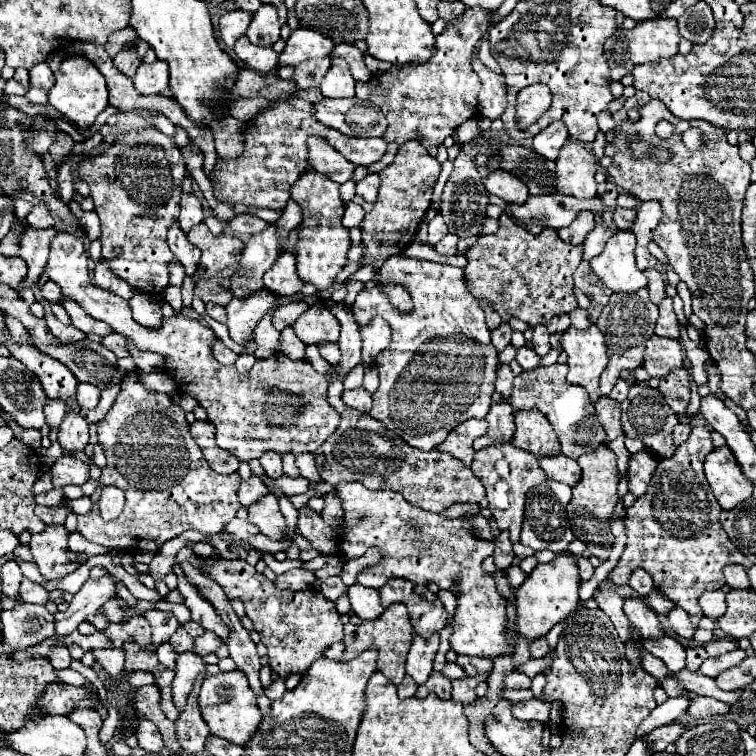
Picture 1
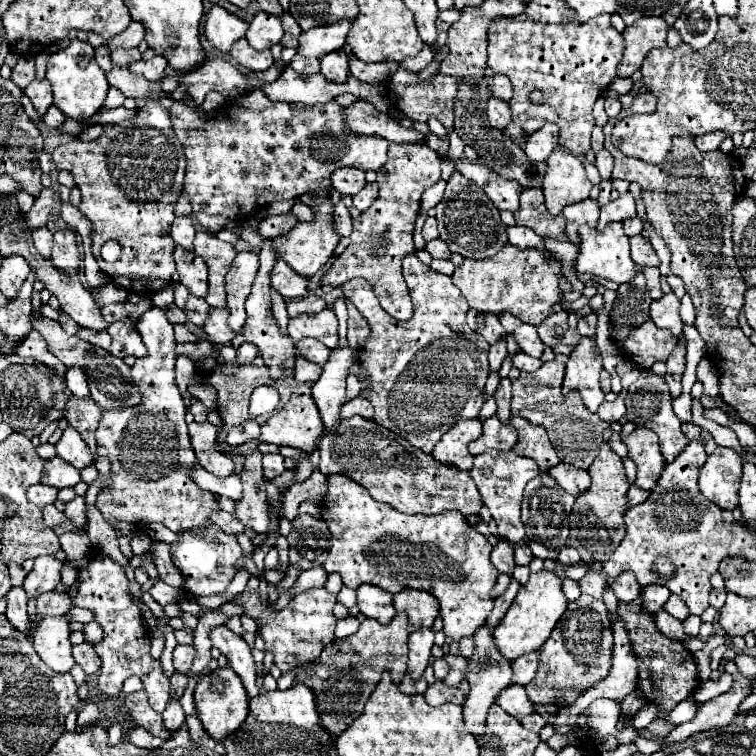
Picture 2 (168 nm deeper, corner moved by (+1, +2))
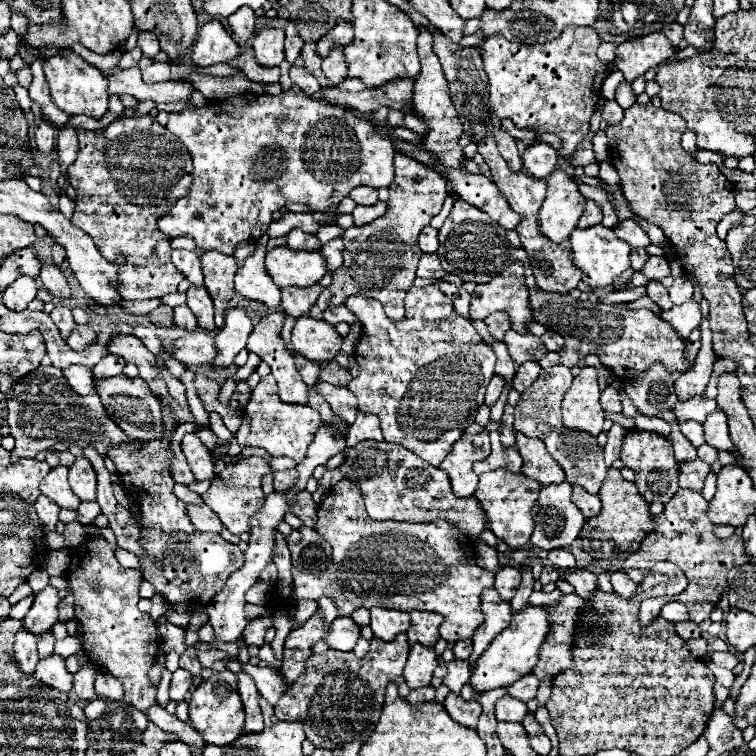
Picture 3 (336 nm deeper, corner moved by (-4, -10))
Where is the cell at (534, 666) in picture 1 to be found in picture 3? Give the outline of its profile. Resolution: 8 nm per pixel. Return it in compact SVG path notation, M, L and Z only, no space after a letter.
M451 660L451 662L447 662L447 668L449 668L449 674L443 678L443 684L453 694L459 694L461 692L461 686L467 684L469 678L471 678L469 664L467 664L467 660Z

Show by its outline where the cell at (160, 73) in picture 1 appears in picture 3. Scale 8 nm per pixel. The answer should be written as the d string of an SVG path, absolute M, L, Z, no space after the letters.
M155 62L143 70L145 82L165 82L169 80L169 62Z

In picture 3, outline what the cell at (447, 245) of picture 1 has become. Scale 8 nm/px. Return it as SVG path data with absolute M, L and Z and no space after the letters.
M423 254L417 266L419 278L445 278L449 272L441 268L441 260L437 254Z

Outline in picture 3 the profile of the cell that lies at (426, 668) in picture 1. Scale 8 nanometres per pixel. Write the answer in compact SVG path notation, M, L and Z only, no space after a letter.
M417 642L411 646L403 676L409 684L409 688L423 688L423 686L431 684L435 668L437 668L437 654L435 654L433 646L423 646Z

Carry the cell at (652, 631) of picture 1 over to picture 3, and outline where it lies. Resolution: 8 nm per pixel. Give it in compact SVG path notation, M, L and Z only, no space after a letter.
M613 572L611 574L611 584L613 584L613 590L625 600L629 600L637 594L637 584L625 572Z

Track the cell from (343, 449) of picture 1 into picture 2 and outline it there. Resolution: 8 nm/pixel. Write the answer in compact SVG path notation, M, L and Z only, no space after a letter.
M360 416L342 420L334 434L322 436L318 470L326 476L350 476L362 484L374 500L390 504L394 510L406 514L440 514L444 510L458 510L462 516L470 518L478 516L482 508L480 492L468 472L436 462L430 454L414 448L408 440L402 440L402 436L394 436L394 432Z

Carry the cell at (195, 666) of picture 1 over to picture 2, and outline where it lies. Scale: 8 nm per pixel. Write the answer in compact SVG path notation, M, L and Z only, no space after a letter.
M170 700L168 706L166 706L166 710L162 712L162 718L164 718L166 728L170 728L170 738L172 738L176 734L176 730L180 730L184 726L186 714L184 714L184 710L182 710L182 706L180 706L178 700Z

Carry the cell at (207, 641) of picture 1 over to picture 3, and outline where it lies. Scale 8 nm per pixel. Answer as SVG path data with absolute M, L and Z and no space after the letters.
M183 668L175 670L173 678L171 678L171 690L169 690L171 700L175 700L175 702L185 700L187 690L191 688L191 684L193 684L193 674L189 670L183 670Z

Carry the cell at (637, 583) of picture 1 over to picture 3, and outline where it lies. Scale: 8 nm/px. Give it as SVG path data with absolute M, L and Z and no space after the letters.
M667 602L663 608L661 608L661 614L659 614L661 618L665 618L665 620L669 620L669 622L683 622L683 620L689 620L689 614L687 614L687 608L683 606L683 604L679 604L679 602Z

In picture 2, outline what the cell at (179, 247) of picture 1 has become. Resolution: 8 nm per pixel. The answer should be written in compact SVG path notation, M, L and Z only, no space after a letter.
M178 246L174 250L174 260L176 260L180 282L188 288L188 292L196 298L206 298L208 270L206 270L204 260L200 256L196 256L194 252L184 252Z

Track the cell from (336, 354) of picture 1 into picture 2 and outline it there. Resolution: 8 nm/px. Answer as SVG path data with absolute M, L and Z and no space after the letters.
M306 338L306 340L296 342L296 354L322 366L322 364L326 364L326 360L330 356L330 348L326 348L322 342L318 342L314 338Z

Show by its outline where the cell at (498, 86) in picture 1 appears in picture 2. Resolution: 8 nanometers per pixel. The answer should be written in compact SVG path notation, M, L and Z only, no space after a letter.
M490 98L488 100L488 108L486 108L486 114L488 114L488 124L496 130L504 130L508 124L510 124L510 106L508 102L504 100L498 100L498 98Z

